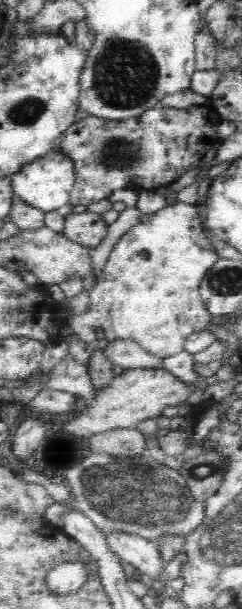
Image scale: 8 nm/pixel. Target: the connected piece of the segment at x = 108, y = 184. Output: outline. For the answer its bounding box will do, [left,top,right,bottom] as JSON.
[58,104,219,205]

